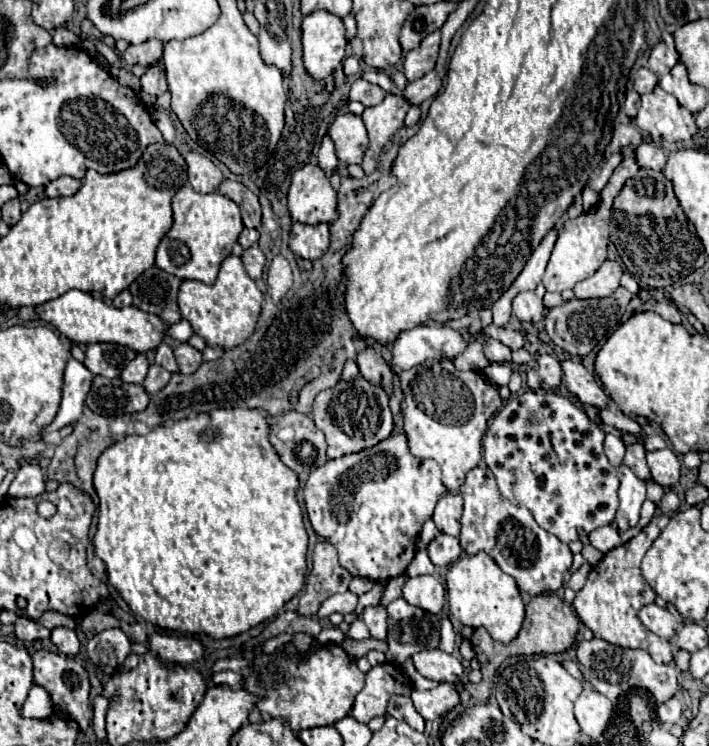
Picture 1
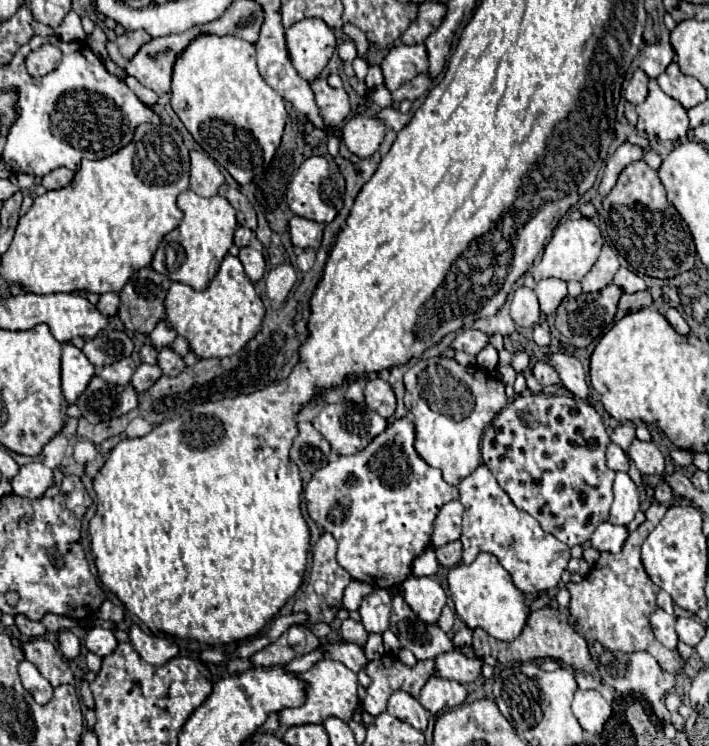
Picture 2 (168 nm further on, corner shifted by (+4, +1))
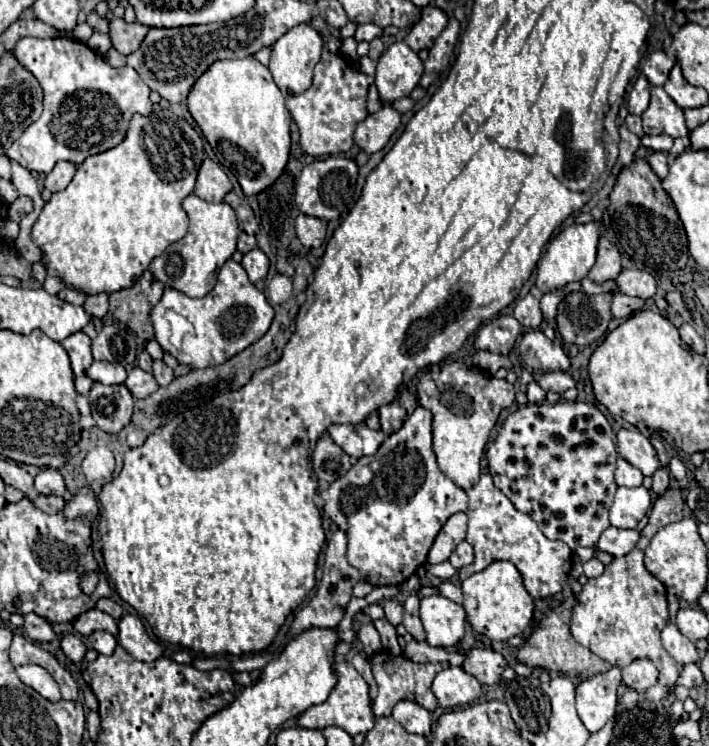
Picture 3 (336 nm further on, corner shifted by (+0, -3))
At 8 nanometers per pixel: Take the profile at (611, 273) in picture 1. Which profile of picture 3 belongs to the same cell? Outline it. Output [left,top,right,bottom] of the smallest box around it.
[588,236,622,284]

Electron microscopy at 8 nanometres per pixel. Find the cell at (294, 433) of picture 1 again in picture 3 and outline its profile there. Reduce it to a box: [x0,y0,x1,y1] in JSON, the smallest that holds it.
[310,434,350,484]

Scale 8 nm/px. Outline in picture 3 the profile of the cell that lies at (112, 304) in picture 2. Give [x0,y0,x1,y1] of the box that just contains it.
[84,294,110,318]

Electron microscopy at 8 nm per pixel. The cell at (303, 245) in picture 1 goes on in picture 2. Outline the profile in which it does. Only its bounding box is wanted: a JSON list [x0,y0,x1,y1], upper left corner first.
[290,216,324,248]

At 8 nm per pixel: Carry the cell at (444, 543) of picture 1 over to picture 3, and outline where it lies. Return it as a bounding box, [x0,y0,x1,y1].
[448,542,474,570]

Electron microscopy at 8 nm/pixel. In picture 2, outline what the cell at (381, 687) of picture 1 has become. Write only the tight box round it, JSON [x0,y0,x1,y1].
[362,654,436,716]

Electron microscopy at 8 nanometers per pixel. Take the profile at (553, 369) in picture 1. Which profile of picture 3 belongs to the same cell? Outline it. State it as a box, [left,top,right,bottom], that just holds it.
[538,372,574,392]

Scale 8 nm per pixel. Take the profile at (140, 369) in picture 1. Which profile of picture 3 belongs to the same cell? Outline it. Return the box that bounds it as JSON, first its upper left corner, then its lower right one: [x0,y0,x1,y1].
[88,360,128,386]

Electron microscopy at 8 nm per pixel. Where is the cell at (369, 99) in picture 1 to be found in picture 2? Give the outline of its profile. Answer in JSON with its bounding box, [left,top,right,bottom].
[372,86,392,108]

